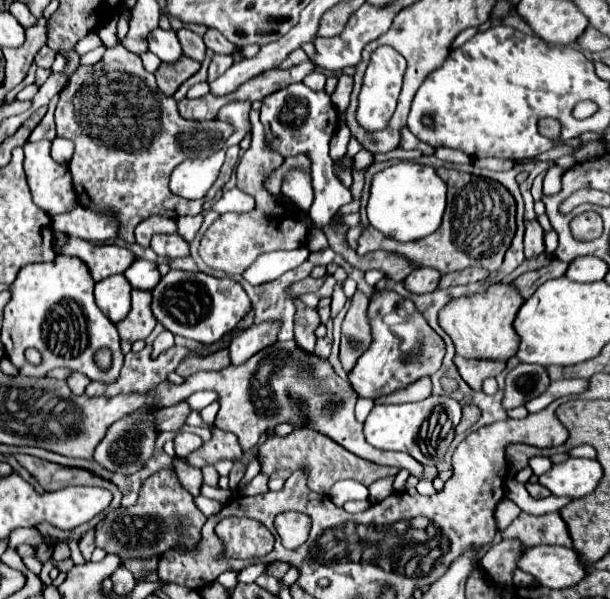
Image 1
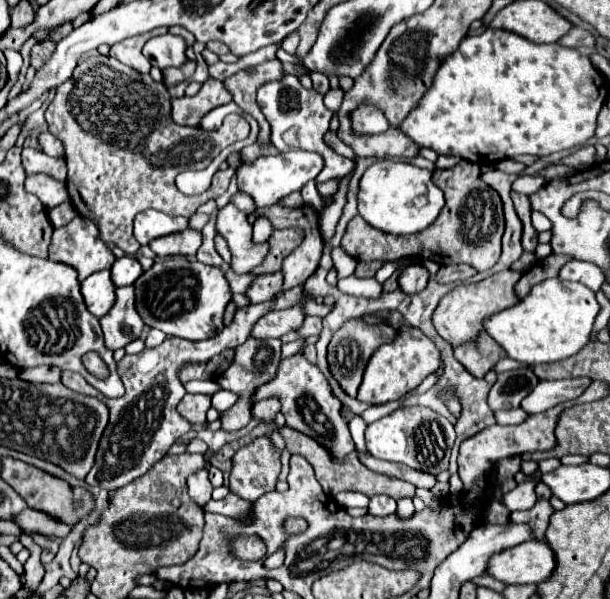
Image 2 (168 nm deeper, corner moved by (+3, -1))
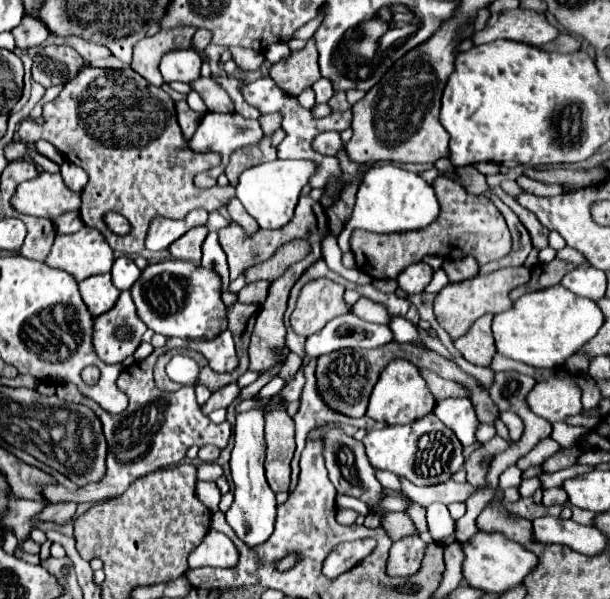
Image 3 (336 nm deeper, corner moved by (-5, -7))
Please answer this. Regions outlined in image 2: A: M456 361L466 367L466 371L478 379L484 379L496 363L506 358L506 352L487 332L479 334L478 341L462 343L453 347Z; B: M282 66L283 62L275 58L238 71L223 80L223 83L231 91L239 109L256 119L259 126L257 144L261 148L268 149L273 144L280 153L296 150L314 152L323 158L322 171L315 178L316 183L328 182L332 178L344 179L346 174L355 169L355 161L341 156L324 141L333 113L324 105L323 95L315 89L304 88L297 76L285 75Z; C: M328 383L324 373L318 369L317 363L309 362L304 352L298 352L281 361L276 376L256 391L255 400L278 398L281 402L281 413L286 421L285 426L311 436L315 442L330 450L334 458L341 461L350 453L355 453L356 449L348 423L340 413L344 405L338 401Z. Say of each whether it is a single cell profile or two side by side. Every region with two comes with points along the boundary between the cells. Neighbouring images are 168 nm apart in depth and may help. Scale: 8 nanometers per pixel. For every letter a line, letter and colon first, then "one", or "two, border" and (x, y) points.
A: one
B: two, border (285, 75), (266, 81), (256, 91), (256, 103), (269, 124), (272, 143)
C: one

